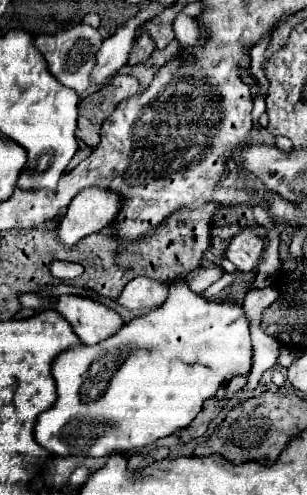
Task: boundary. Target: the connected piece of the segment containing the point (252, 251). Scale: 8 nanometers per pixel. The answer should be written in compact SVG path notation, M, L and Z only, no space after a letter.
M242 230L238 232L226 250L226 258L242 272L252 272L252 268L258 264L262 256L264 240L256 236L252 230Z

